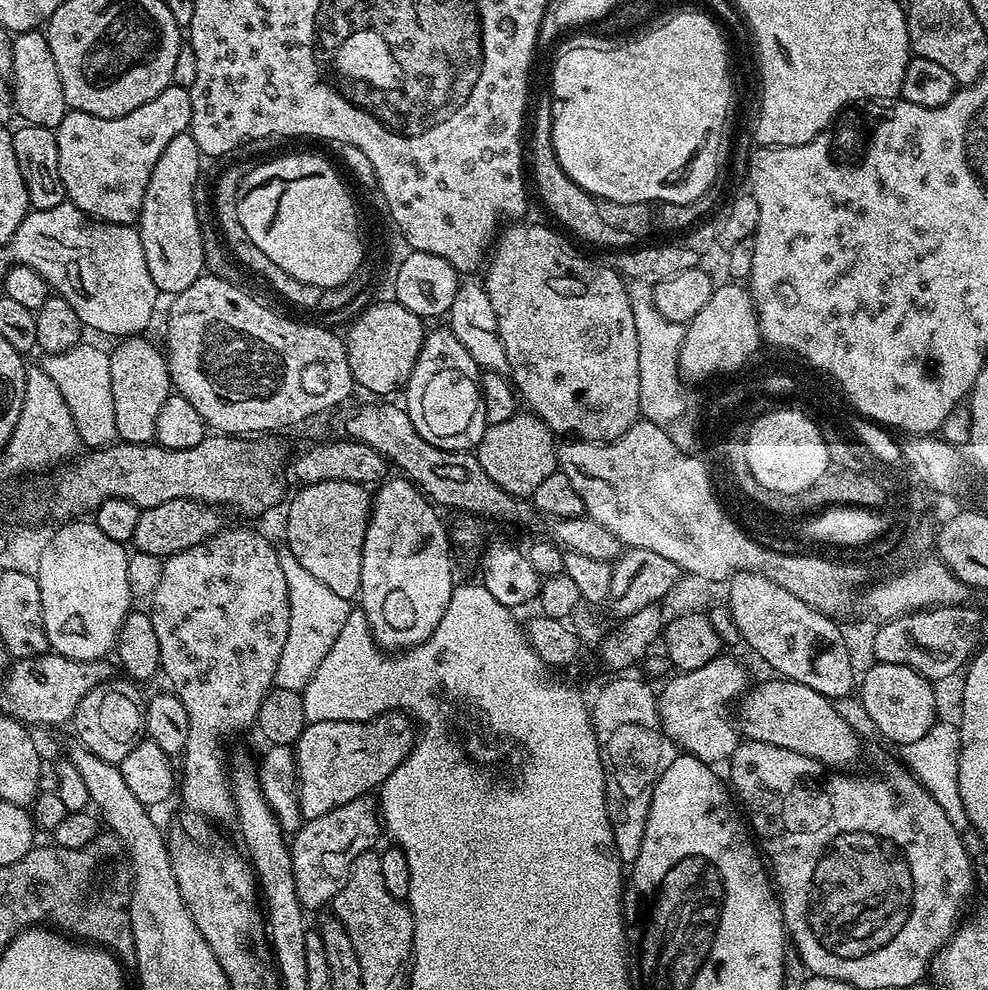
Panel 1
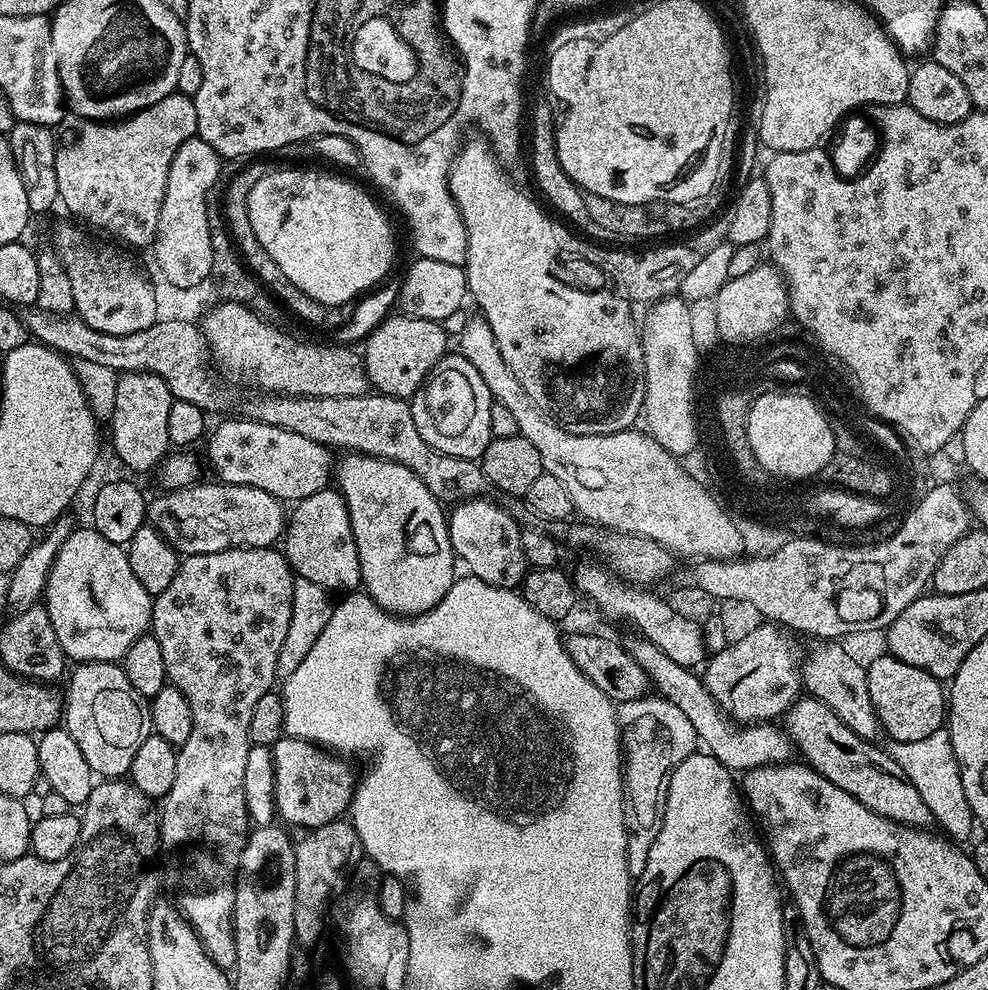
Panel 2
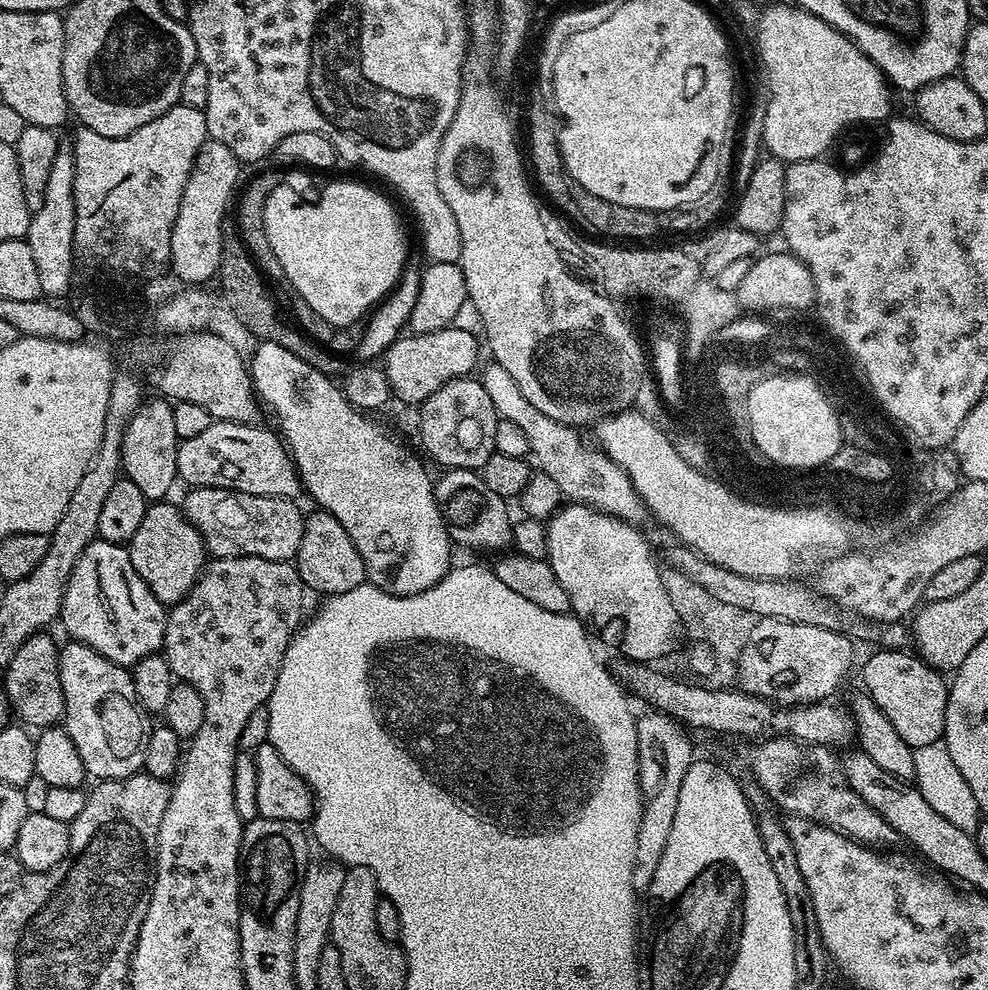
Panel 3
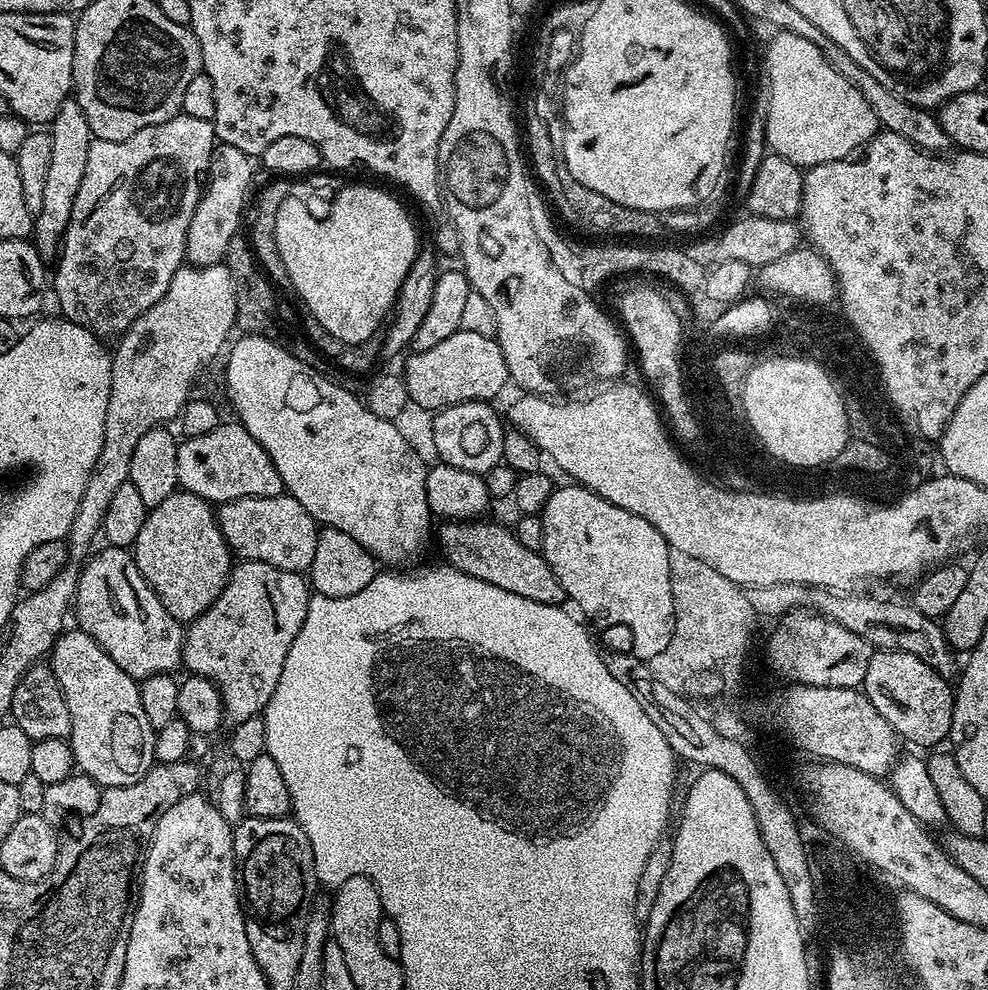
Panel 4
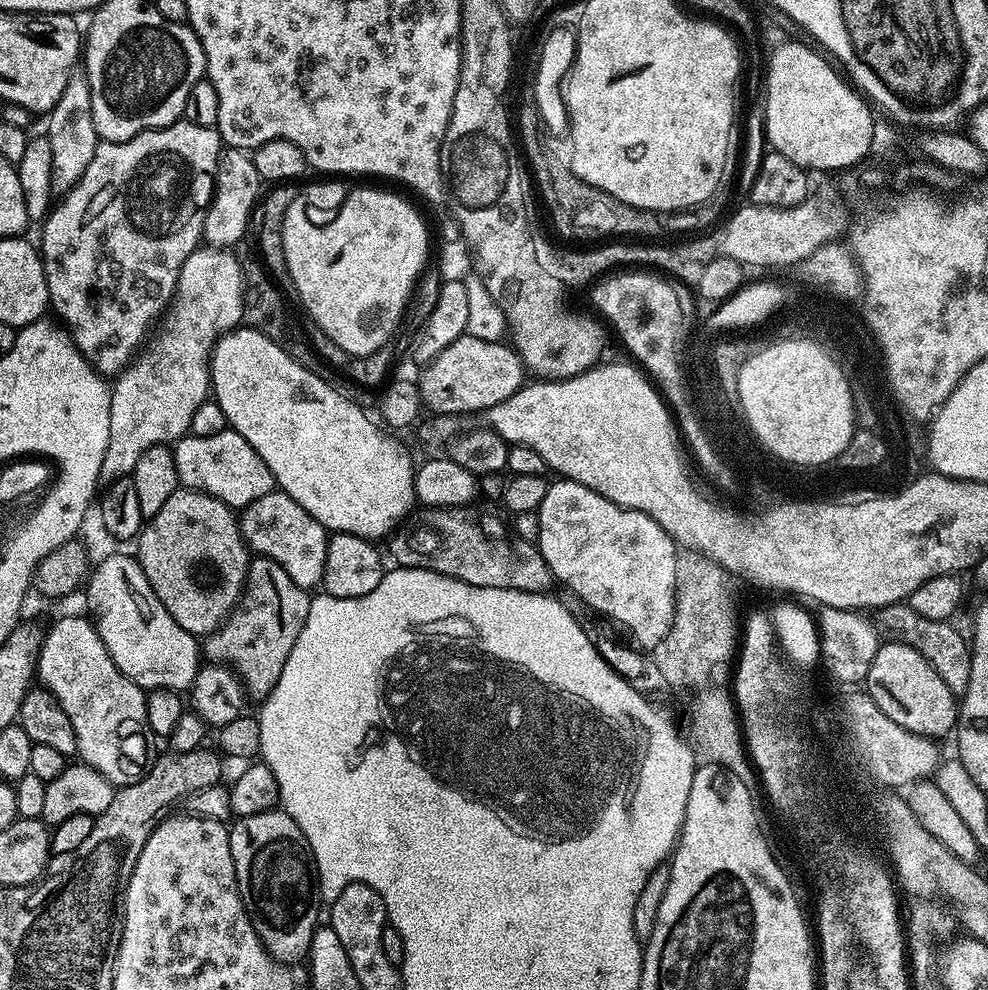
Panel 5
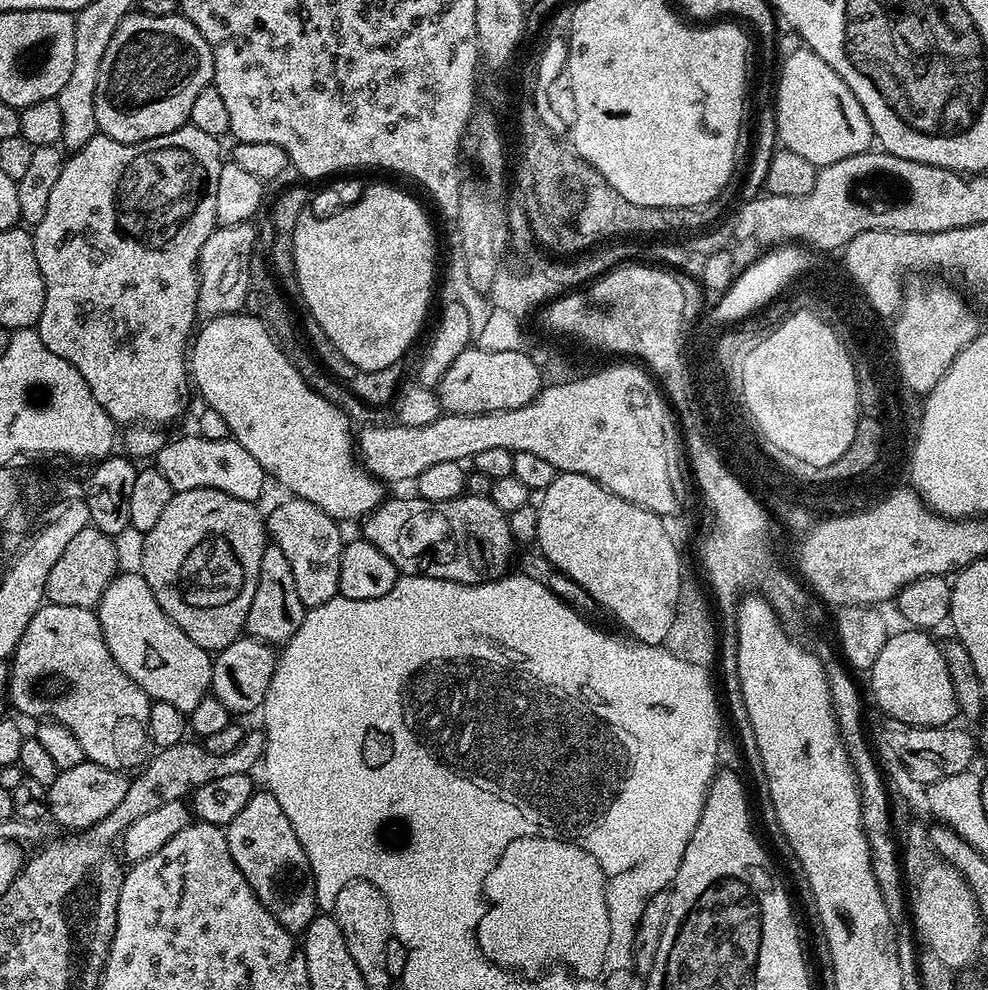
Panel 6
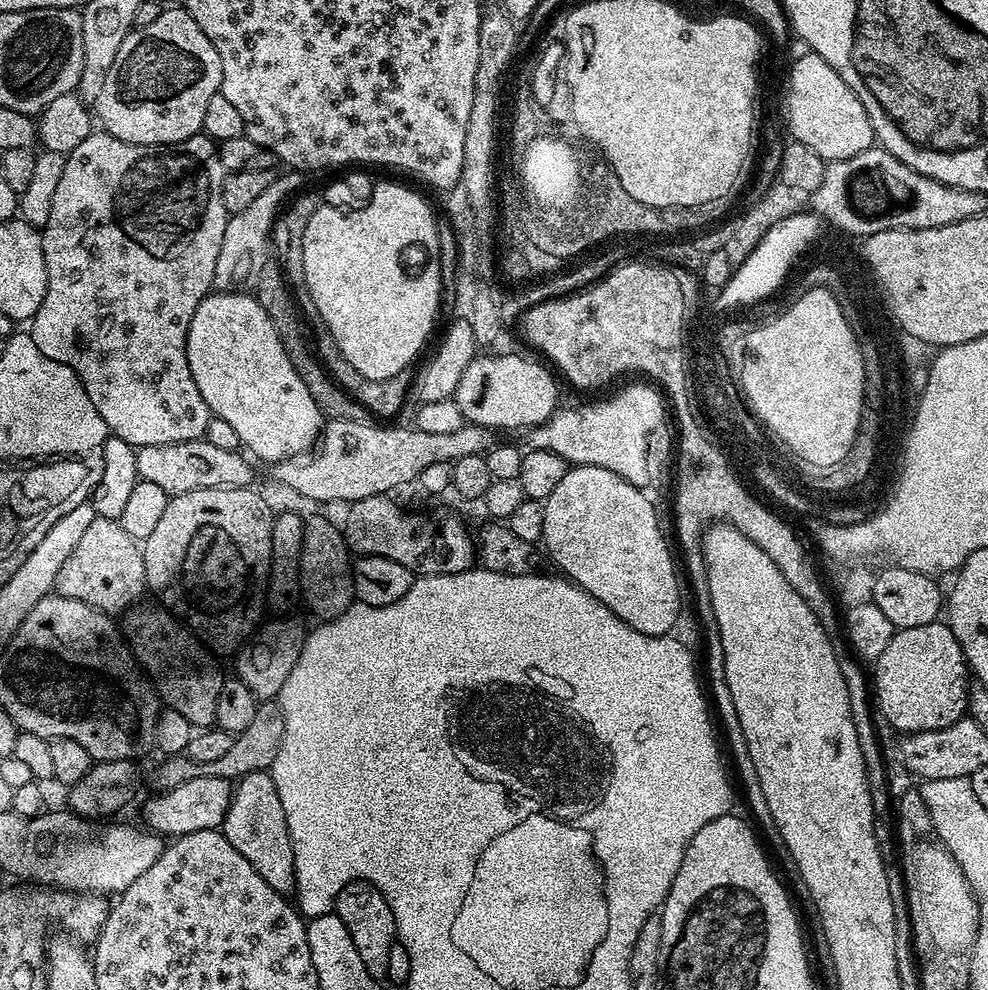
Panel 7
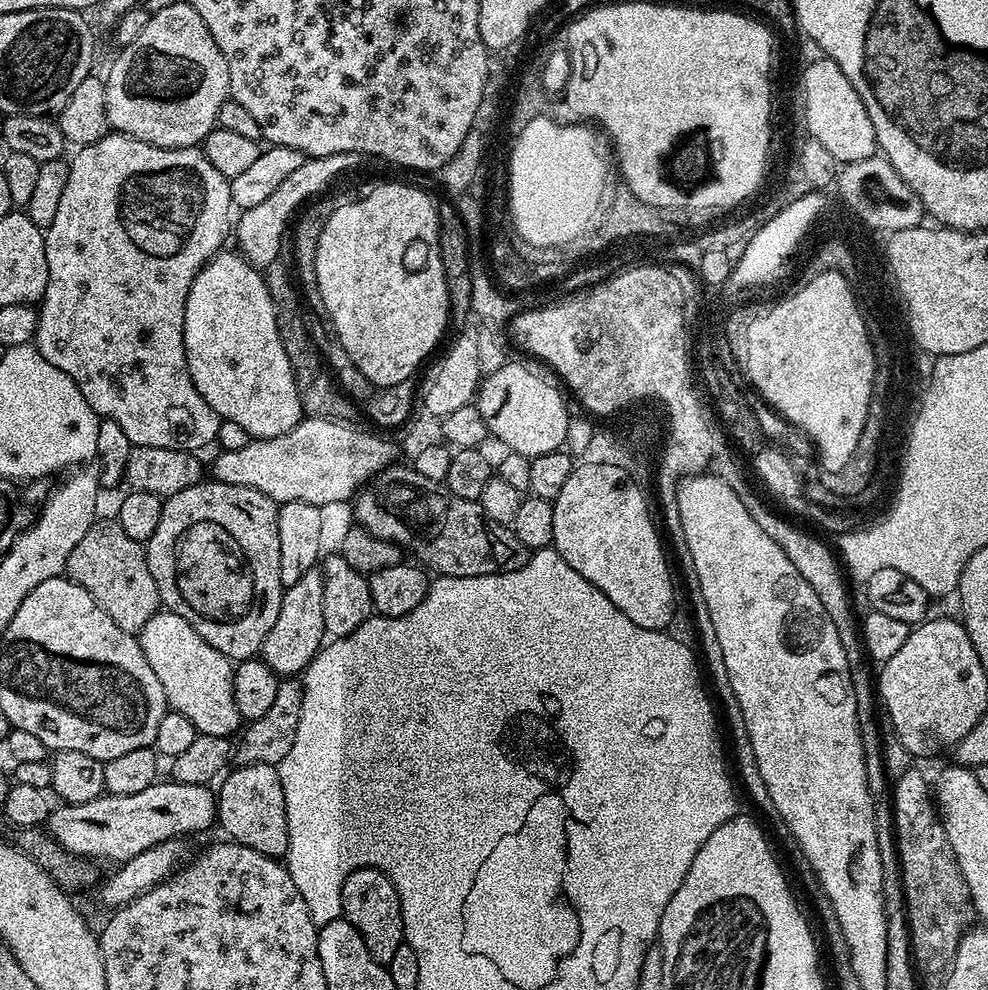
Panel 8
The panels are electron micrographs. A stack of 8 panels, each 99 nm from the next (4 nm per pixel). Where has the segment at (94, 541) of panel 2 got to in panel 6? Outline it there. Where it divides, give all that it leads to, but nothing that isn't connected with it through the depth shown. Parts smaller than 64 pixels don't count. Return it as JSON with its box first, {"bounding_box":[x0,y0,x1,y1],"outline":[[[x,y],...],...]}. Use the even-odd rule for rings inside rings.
{"bounding_box":[94,571,213,714],"outline":[[[121,571],[117,574],[110,586],[106,586],[94,611],[100,619],[100,629],[114,662],[122,666],[124,673],[147,694],[149,701],[170,702],[170,706],[175,706],[177,710],[187,714],[194,710],[194,706],[198,706],[198,702],[202,702],[204,696],[209,695],[212,687],[213,657],[205,648],[198,646],[198,642],[190,642],[184,631],[164,613],[139,571]]]}

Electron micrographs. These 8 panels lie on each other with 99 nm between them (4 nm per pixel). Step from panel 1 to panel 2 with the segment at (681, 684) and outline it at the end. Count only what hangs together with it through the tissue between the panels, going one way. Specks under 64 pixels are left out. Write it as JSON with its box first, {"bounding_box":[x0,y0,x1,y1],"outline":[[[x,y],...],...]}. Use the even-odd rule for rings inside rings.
{"bounding_box":[702,622,802,725],"outline":[[[765,622],[736,644],[711,653],[702,679],[724,715],[739,725],[763,724],[775,721],[775,716],[781,717],[795,704],[802,692],[802,657],[795,639],[791,631]]]}

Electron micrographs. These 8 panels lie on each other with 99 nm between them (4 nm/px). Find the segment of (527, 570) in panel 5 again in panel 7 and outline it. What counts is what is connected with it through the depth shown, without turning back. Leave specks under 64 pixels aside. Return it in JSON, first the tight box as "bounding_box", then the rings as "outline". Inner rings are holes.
{"bounding_box":[342,495,478,576],"outline":[[[387,495],[371,496],[361,500],[353,500],[347,505],[348,513],[344,516],[342,531],[344,543],[357,557],[381,556],[390,558],[413,574],[437,576],[438,574],[458,574],[473,567],[478,560],[478,544],[471,532],[456,516],[440,516],[435,520],[432,516],[423,516],[420,512],[403,512]]]}

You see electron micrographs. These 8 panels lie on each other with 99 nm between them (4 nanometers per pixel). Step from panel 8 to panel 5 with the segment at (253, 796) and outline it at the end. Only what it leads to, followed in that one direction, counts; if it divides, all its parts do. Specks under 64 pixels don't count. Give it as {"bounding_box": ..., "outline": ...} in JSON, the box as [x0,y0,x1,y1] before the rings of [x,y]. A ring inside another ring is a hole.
{"bounding_box":[228,810,322,966],"outline":[[[282,810],[241,816],[235,823],[228,828],[228,841],[248,917],[268,952],[281,963],[296,966],[308,955],[322,907],[310,846],[294,818]]]}

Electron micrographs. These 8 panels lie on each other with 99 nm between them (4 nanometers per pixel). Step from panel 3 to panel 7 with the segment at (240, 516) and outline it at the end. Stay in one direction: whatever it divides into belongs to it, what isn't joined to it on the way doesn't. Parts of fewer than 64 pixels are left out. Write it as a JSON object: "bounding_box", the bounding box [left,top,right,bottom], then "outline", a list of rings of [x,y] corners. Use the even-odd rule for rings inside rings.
{"bounding_box":[298,516,354,621],"outline":[[[316,516],[304,525],[304,549],[298,558],[298,588],[304,591],[304,600],[321,621],[341,616],[354,603],[352,590],[352,566],[350,549],[344,543],[344,534],[328,520]]]}

